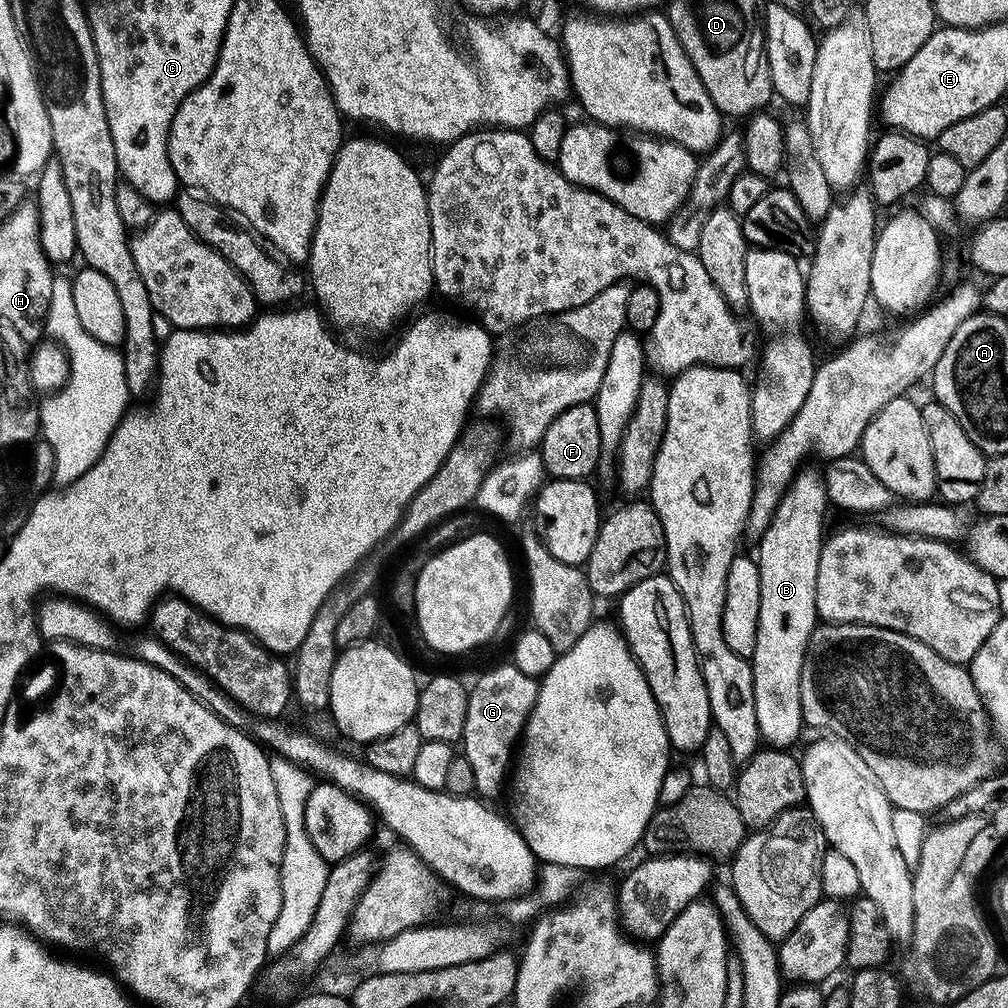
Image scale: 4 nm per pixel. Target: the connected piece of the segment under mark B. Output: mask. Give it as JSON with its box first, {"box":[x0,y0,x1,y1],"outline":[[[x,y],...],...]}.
{"box":[750,466,830,749],"outline":[[[804,466],[797,471],[792,483],[784,492],[768,529],[758,537],[760,544],[760,581],[762,598],[758,606],[758,646],[750,661],[754,674],[754,710],[758,714],[758,730],[761,741],[770,748],[791,749],[792,743],[806,728],[802,710],[802,666],[804,655],[808,653],[808,644],[812,640],[812,631],[818,626],[816,615],[816,587],[818,586],[818,558],[826,539],[824,515],[830,510],[827,486],[823,475]]]}

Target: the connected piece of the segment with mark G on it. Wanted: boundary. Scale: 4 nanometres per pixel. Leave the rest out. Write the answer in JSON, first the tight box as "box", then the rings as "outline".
{"box":[462,662,539,802],"outline":[[[504,662],[497,668],[482,673],[477,678],[476,685],[471,685],[462,737],[462,755],[469,760],[470,767],[474,770],[475,791],[485,801],[492,802],[503,788],[505,791],[510,765],[514,760],[514,749],[521,739],[539,690],[537,677],[522,674],[522,670],[518,670],[511,662]]]}

